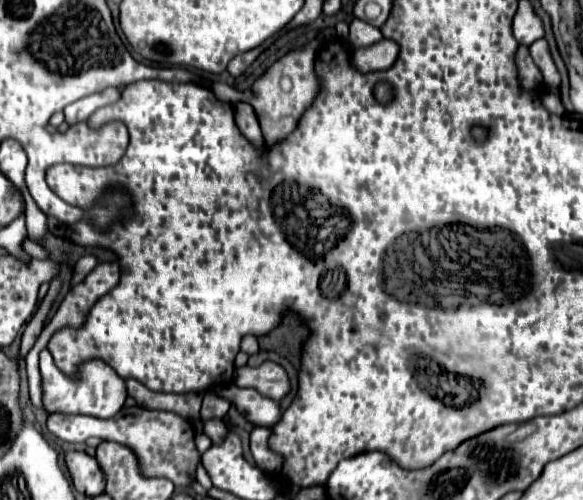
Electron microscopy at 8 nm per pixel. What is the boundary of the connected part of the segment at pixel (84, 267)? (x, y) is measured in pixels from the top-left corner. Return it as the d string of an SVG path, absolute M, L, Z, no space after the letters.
M91 255L81 257L77 261L77 265L75 265L75 273L71 277L71 287L77 285L77 283L81 283L87 277L87 273L91 273L91 269L95 269L95 265L97 265L97 259L95 257L91 257Z

